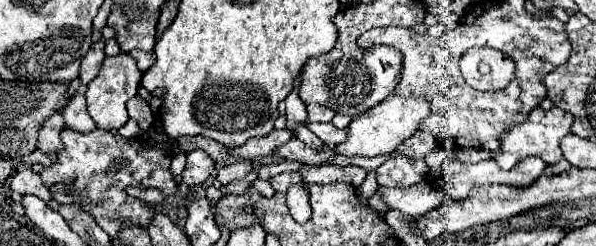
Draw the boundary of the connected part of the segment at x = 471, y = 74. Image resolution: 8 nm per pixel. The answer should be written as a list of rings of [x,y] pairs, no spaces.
[[[471,48],[461,56],[461,76],[475,90],[499,90],[515,72],[513,60],[493,48]]]

